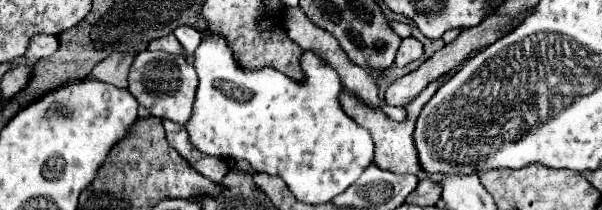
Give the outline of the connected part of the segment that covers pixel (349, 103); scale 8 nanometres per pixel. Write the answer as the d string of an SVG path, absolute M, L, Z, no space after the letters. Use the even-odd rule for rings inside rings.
M446 75L438 77L436 81L432 81L416 101L412 101L412 105L408 105L408 121L402 121L402 123L396 123L392 121L390 117L384 115L382 109L376 109L376 107L370 107L366 103L362 103L360 99L356 99L346 87L342 87L342 93L340 93L340 107L342 111L352 117L358 125L366 127L374 139L374 163L380 167L380 169L386 169L386 171L392 171L392 173L418 173L418 177L424 175L424 171L420 171L420 163L418 163L418 157L416 157L416 147L414 147L414 141L412 141L412 133L414 133L414 125L416 125L416 117L420 115L422 107L430 101L430 97L438 91L440 87L440 81L444 81Z

